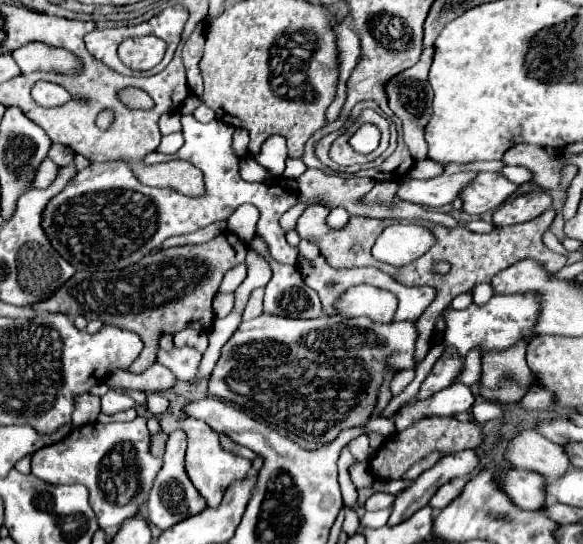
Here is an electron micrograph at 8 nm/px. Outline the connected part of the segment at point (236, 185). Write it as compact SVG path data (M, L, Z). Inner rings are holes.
M181 115L181 124L183 136L185 136L185 144L181 146L181 150L177 154L165 156L159 152L149 152L145 162L149 164L161 164L161 162L169 162L169 160L187 160L193 166L197 166L203 172L205 178L205 188L207 194L205 198L187 198L183 194L171 192L169 188L151 188L151 186L143 186L139 182L139 178L133 174L131 166L123 160L113 160L113 162L95 162L89 164L87 168L79 170L77 176L73 180L67 182L67 186L49 200L49 206L45 206L45 214L41 220L41 228L45 230L47 238L51 240L53 248L77 270L89 270L89 272L97 272L97 270L121 270L127 268L135 262L139 262L143 256L147 256L147 252L153 252L155 248L159 248L159 244L171 236L177 234L189 234L195 232L199 228L205 228L213 222L221 222L221 220L229 220L229 214L233 214L233 210L245 202L253 204L259 208L261 212L261 220L257 222L257 230L255 234L263 238L263 242L269 248L269 254L273 260L281 262L281 264L297 264L297 248L289 246L285 240L285 232L279 226L279 218L281 214L285 214L289 208L293 208L295 204L299 204L299 194L281 186L281 184L251 184L241 180L239 176L239 158L233 152L231 144L233 144L233 126L225 126L225 122L209 122L209 124L201 124L197 122L193 115Z

